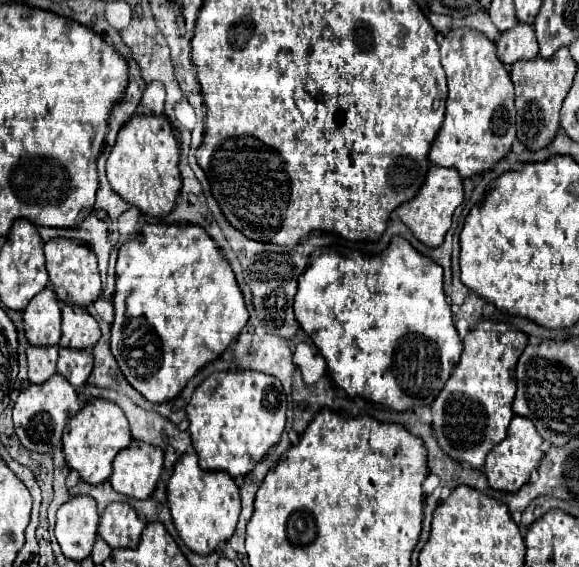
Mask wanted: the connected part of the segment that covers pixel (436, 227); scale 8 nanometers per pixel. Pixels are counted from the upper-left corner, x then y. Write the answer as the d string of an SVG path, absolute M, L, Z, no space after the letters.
M431 166L427 180L425 180L423 188L419 190L419 194L413 200L409 200L407 204L399 206L397 216L413 232L413 236L419 242L423 242L429 248L437 248L443 244L443 238L451 228L453 212L461 202L463 202L463 182L461 182L461 176L457 174L457 170Z

